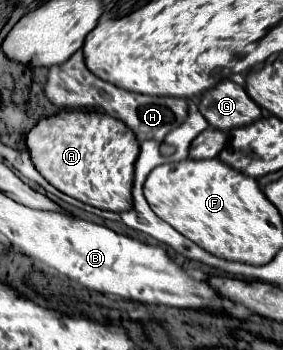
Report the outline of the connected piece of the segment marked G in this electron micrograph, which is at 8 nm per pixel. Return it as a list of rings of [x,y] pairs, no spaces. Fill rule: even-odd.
[[[223,79],[213,89],[205,91],[199,101],[199,111],[209,125],[219,131],[251,125],[261,117],[261,107],[231,79]]]

